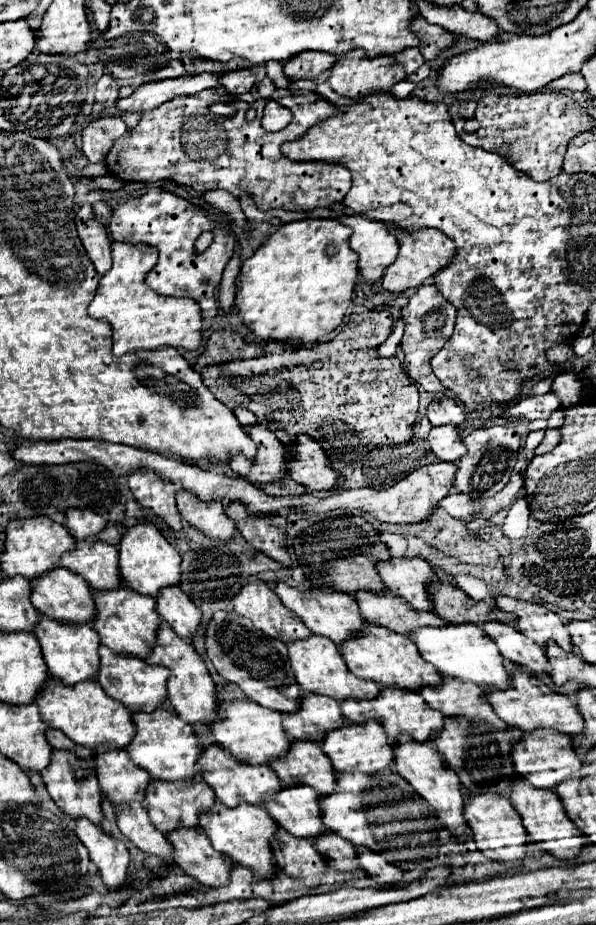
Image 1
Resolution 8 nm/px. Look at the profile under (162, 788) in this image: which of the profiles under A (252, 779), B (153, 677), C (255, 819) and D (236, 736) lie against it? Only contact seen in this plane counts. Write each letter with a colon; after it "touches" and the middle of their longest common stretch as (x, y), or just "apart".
A: touches (210, 787)
B: apart
C: touches (202, 810)
D: apart

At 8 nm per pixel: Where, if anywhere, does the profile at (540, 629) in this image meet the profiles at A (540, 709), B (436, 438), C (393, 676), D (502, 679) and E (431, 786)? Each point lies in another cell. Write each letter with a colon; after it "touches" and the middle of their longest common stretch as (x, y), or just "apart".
A: apart
B: apart
C: apart
D: apart
E: apart

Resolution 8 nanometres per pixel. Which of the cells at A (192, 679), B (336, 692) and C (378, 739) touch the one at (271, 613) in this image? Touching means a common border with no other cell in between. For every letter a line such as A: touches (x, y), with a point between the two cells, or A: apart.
A: apart
B: touches (299, 639)
C: apart

